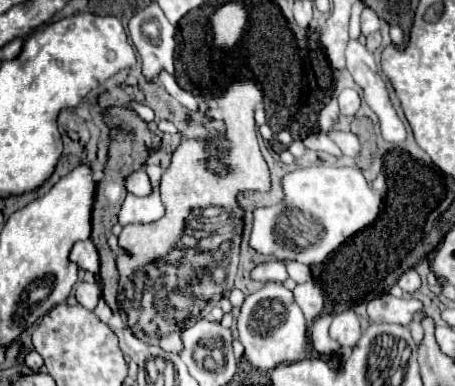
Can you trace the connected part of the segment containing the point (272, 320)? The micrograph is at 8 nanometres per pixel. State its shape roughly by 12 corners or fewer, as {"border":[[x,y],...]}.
{"border":[[267,282],[245,298],[237,334],[259,370],[305,358],[293,292]]}

